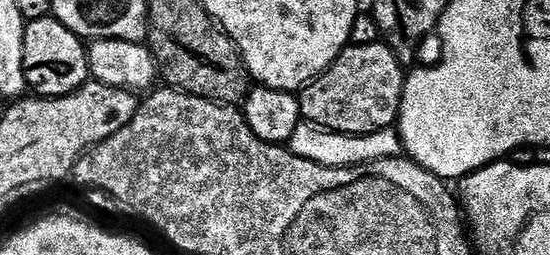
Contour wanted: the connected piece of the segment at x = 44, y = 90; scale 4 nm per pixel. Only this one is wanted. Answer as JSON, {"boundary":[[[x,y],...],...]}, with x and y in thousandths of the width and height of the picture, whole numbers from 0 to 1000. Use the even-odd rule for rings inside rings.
{"boundary":[[[98,63],[47,90],[42,122],[42,263],[51,341],[75,384],[116,384],[158,333],[165,306],[165,235],[153,153],[142,149]]]}

